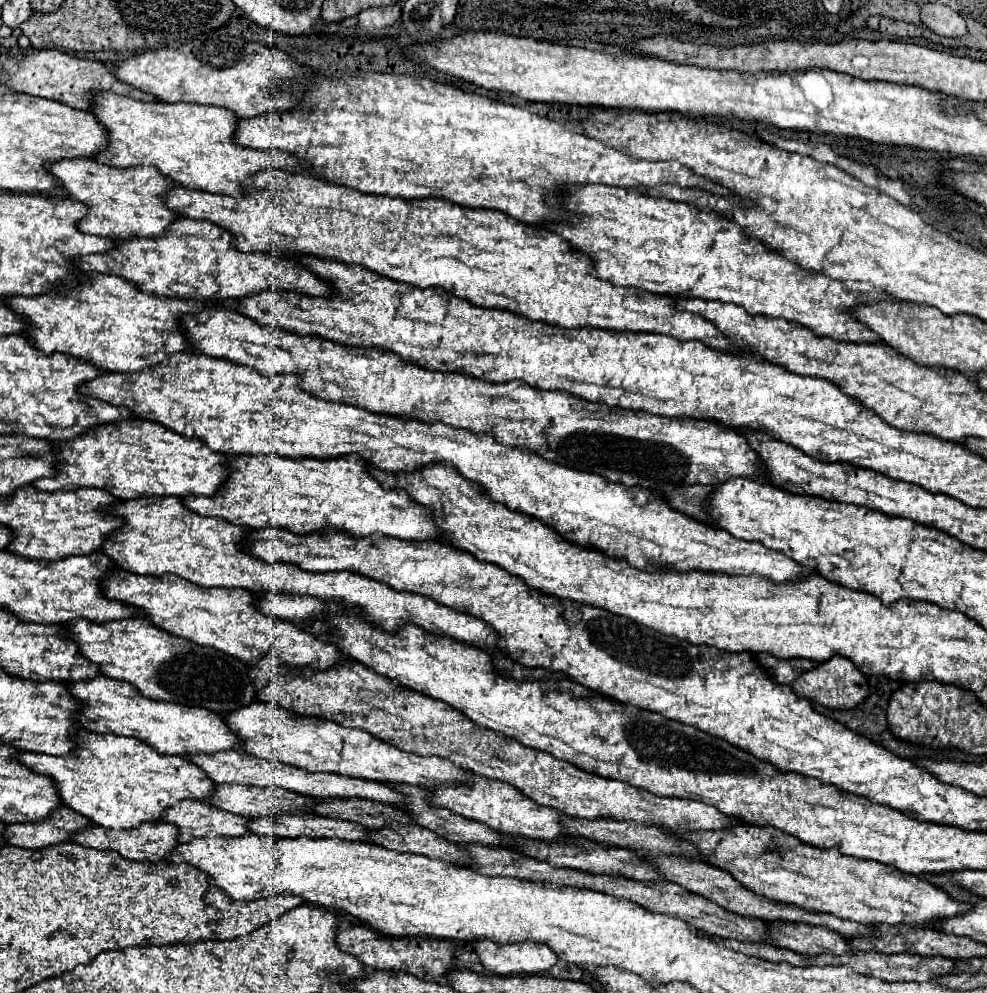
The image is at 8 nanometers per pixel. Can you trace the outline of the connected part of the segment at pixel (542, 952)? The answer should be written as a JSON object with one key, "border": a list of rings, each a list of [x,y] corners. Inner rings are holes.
{"border":[[[480,940],[474,944],[480,962],[500,976],[532,976],[550,970],[558,958],[546,944],[520,942],[520,944],[494,944]]]}

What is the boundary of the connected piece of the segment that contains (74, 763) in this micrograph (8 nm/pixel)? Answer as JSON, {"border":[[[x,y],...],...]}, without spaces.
{"border":[[[88,730],[78,734],[78,754],[48,756],[22,752],[20,762],[38,774],[54,778],[60,798],[68,808],[98,826],[114,830],[128,830],[142,822],[158,822],[166,816],[166,810],[180,800],[208,800],[216,790],[208,774],[188,758],[158,754],[152,746],[136,738]]]}

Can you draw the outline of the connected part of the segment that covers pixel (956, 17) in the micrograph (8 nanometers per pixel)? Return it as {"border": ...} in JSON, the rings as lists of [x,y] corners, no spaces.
{"border":[[[926,4],[922,6],[922,22],[928,30],[946,38],[964,38],[968,34],[964,18],[948,6]]]}

